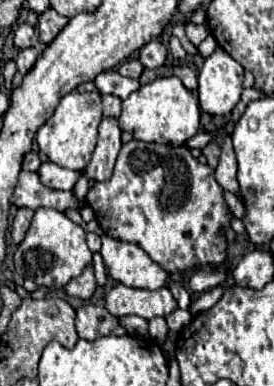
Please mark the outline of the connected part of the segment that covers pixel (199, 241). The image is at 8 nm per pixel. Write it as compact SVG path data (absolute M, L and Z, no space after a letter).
M137 139L125 143L111 179L91 183L85 201L95 211L101 229L109 237L137 243L165 271L185 273L205 265L215 267L225 261L227 241L219 229L229 225L231 211L223 199L223 187L215 181L215 171L209 165L201 165L185 145L143 143Z

